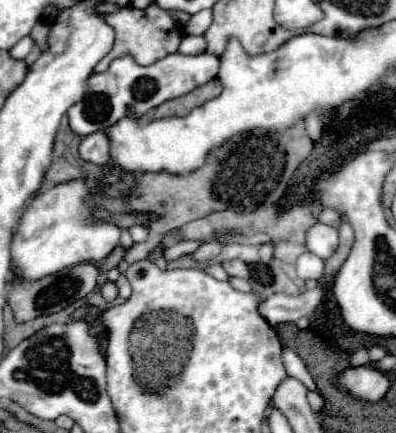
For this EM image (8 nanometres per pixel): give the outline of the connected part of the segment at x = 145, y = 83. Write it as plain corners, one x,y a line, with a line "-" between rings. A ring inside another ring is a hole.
206,52
196,54
196,56
170,54
150,66
140,66
128,56
116,58
106,72
90,76
88,92
84,94
84,98
78,104
74,104
68,110
70,128
72,128
72,132
76,132
80,136
88,136
98,130
106,130
106,126
110,126
110,124
116,124
118,120
122,120
122,116
126,116
126,112
134,112
134,116
142,118
144,114
148,114
152,108
160,106
162,102
184,96
186,92
192,92
194,88
216,78
218,68
220,68
220,60
-
96,98
100,102
110,104
110,110
106,110
110,116
90,116
90,108
94,108
92,102

